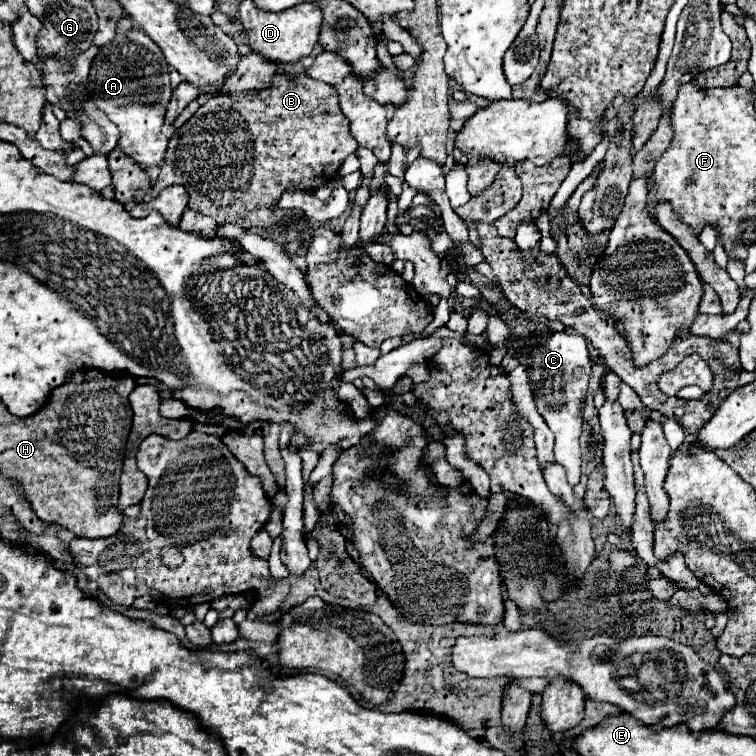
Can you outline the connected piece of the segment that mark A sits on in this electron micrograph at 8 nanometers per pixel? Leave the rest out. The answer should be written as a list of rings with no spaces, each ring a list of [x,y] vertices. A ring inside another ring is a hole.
[[[131,29],[125,35],[115,35],[115,39],[111,43],[107,43],[105,47],[101,47],[97,57],[93,59],[87,89],[89,89],[95,105],[119,127],[121,137],[119,137],[117,147],[125,155],[129,155],[135,163],[139,163],[141,167],[159,165],[163,161],[163,155],[167,149],[167,137],[161,133],[161,127],[163,127],[163,119],[165,119],[165,109],[167,109],[171,93],[173,93],[169,87],[169,65],[163,59],[163,53],[159,51],[159,47],[143,31],[137,31],[137,29]]]

